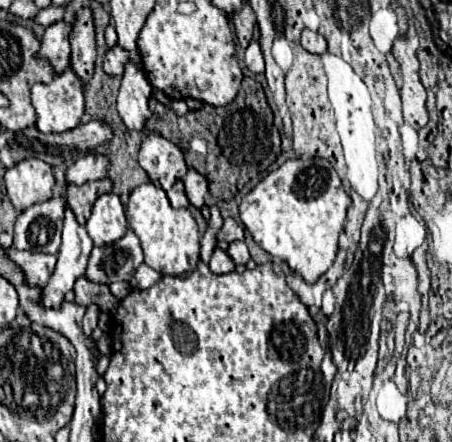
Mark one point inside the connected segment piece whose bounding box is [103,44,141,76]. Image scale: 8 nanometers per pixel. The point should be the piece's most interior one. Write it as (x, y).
(116, 58)

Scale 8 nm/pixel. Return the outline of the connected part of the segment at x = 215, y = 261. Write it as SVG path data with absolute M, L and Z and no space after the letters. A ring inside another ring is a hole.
M215 248L213 256L211 256L211 262L209 262L209 268L213 274L227 274L227 272L233 272L235 270L235 264L231 262L229 254Z

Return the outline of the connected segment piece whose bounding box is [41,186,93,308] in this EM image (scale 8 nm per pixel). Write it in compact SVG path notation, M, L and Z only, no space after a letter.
M67 186L61 190L61 198L65 202L65 220L63 220L63 242L57 254L57 268L43 290L41 304L47 308L59 308L67 290L73 290L73 284L83 270L87 268L89 254L93 242L83 224L77 222L73 210L67 206Z

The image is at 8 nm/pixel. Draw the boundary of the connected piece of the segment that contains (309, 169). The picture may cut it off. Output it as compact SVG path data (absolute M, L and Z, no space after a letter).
M293 158L269 172L249 194L243 196L239 218L265 252L285 260L305 282L317 282L335 260L337 238L349 206L351 198L331 166L321 166L317 162L305 164L303 160Z

